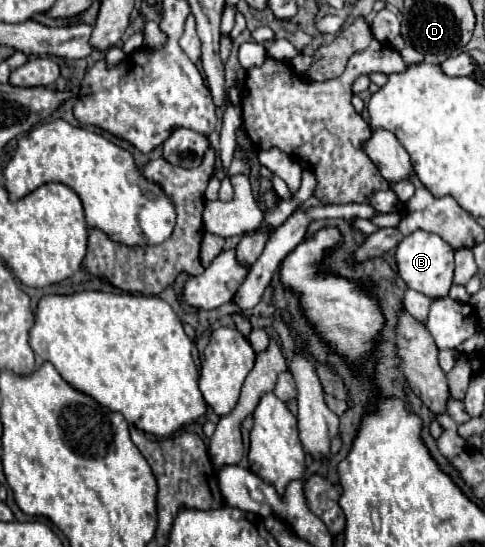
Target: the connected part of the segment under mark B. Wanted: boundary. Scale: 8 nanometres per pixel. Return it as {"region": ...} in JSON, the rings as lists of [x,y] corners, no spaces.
{"region":[[[415,230],[413,234],[405,236],[395,250],[395,262],[397,262],[397,274],[403,278],[403,282],[429,298],[443,298],[447,296],[451,284],[453,284],[453,248],[439,238],[437,234]]]}

